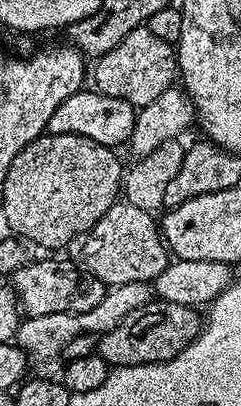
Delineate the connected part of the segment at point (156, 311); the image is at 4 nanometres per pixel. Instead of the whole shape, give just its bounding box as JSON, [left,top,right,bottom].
[95,300,203,368]

